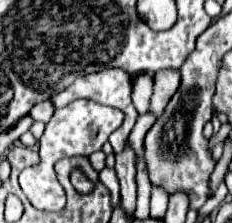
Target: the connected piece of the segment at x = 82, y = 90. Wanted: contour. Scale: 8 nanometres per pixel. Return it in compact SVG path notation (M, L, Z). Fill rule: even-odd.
M108 68L108 70L102 70L102 72L92 74L92 76L82 76L82 78L76 80L70 88L66 88L66 90L60 92L60 94L56 94L56 96L52 98L52 104L54 104L56 108L62 108L62 106L70 104L72 100L88 98L88 100L94 100L94 102L98 102L98 104L106 104L106 106L112 106L112 108L122 110L122 112L124 112L124 122L122 122L122 126L120 126L118 130L114 130L114 132L110 134L110 138L108 138L108 142L112 144L114 152L120 152L120 148L124 148L124 140L128 138L128 134L130 134L130 130L132 130L132 126L134 126L134 122L136 122L136 118L138 118L138 112L136 112L136 108L134 108L134 104L132 104L132 98L130 98L130 94L132 94L132 80L134 80L134 78L128 76L128 72L120 72L118 68Z

